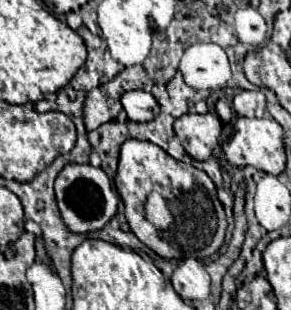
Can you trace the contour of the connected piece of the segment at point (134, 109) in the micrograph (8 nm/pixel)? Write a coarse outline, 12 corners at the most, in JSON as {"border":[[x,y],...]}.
{"border":[[125,92],[121,104],[131,122],[149,122],[159,104],[149,92]]}

